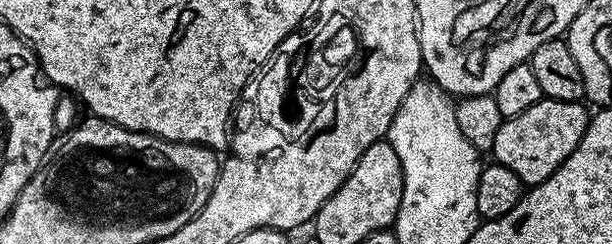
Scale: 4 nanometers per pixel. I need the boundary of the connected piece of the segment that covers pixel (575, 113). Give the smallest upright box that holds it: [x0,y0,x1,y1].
[491,97,591,184]

